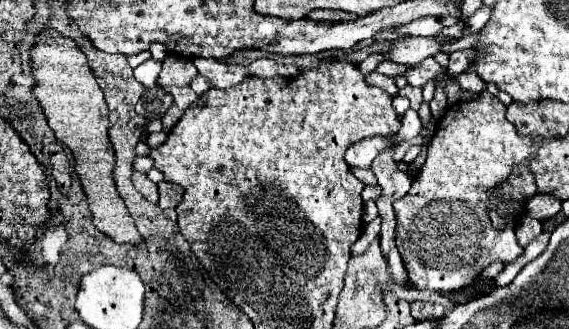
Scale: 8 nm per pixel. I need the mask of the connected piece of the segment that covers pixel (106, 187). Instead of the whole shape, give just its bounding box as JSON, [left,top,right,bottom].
[31,29,143,245]

